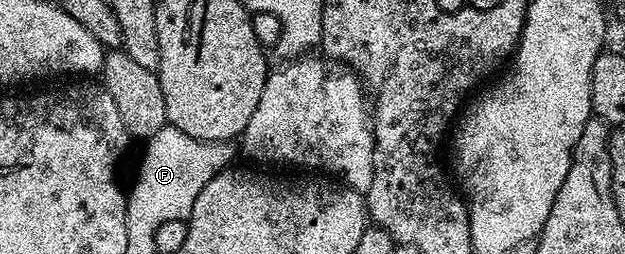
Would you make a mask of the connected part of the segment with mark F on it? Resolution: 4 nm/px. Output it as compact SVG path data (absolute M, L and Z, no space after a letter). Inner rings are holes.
M164 125L152 137L147 138L144 149L144 158L140 161L140 170L136 173L136 182L132 189L127 190L128 200L132 205L152 205L156 213L164 213L164 217L173 217L179 221L184 220L180 213L189 217L192 212L188 205L194 207L198 195L202 195L202 187L214 179L214 175L223 173L225 169L233 164L232 156L238 153L237 146L231 141L203 141L202 139L190 139L186 131L178 131L172 125Z

